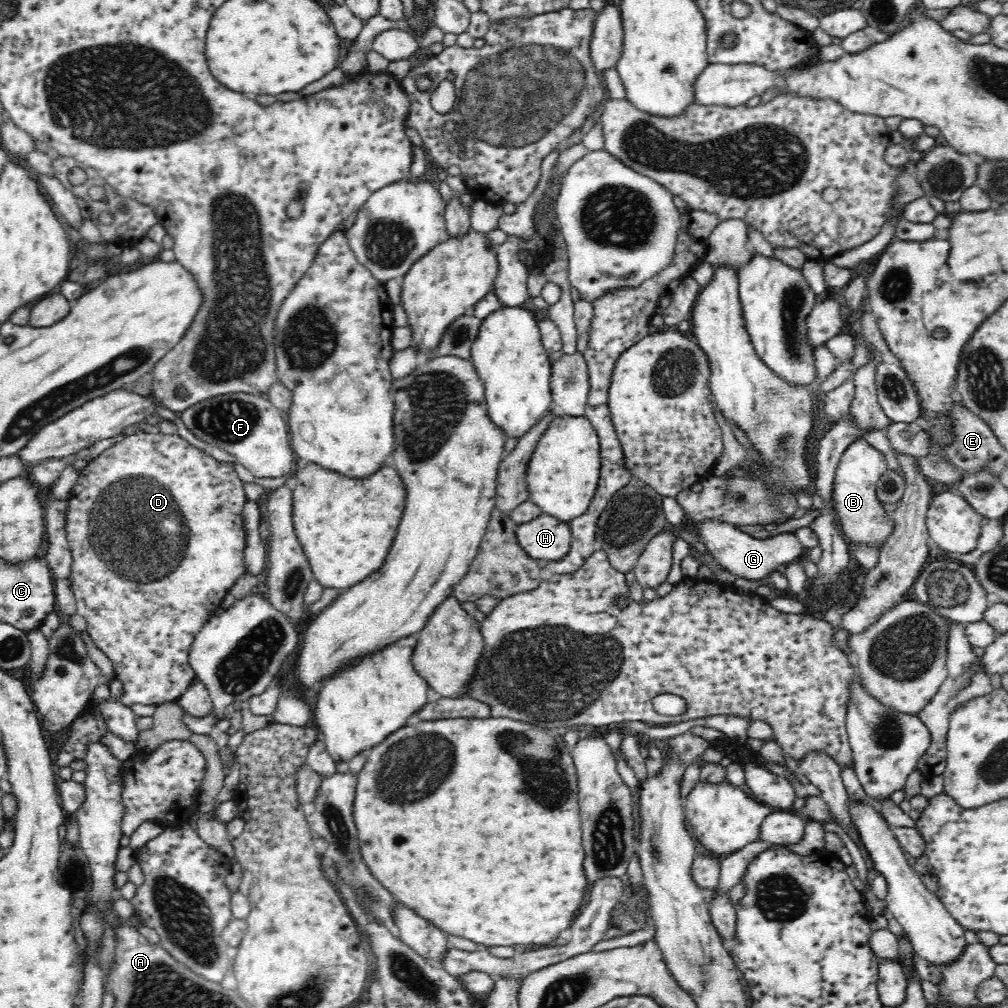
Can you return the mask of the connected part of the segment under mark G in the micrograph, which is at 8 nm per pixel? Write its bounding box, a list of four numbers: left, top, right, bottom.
[698,522,802,582]

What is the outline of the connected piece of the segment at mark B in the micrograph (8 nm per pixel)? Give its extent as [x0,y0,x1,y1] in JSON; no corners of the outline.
[831,439,896,553]

